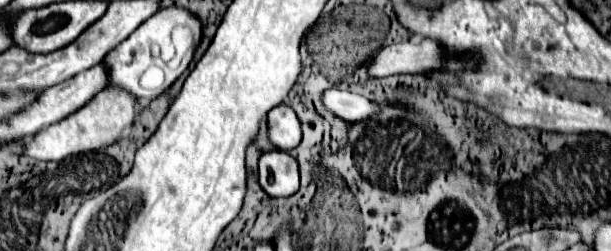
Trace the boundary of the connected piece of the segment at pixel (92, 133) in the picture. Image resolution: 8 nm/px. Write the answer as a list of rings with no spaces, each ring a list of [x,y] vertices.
[[[99,91],[85,107],[65,117],[63,121],[41,129],[33,139],[25,141],[23,153],[39,161],[61,161],[67,155],[101,149],[117,141],[121,131],[129,127],[133,119],[135,119],[135,99],[131,95],[125,95],[125,91],[113,91],[113,95],[105,95],[105,91]]]

